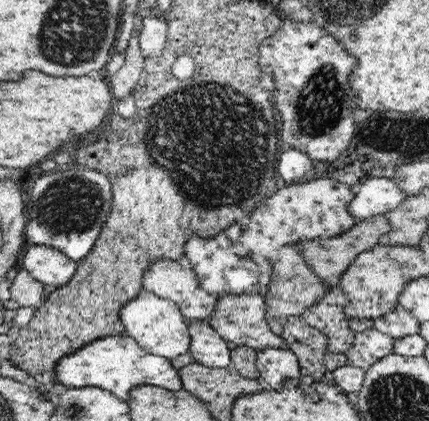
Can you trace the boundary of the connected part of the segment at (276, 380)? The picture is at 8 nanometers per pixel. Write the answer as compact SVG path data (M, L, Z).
M268 347L257 350L255 364L261 378L275 390L281 390L283 382L287 380L297 381L301 370L297 355L289 349L279 350Z

